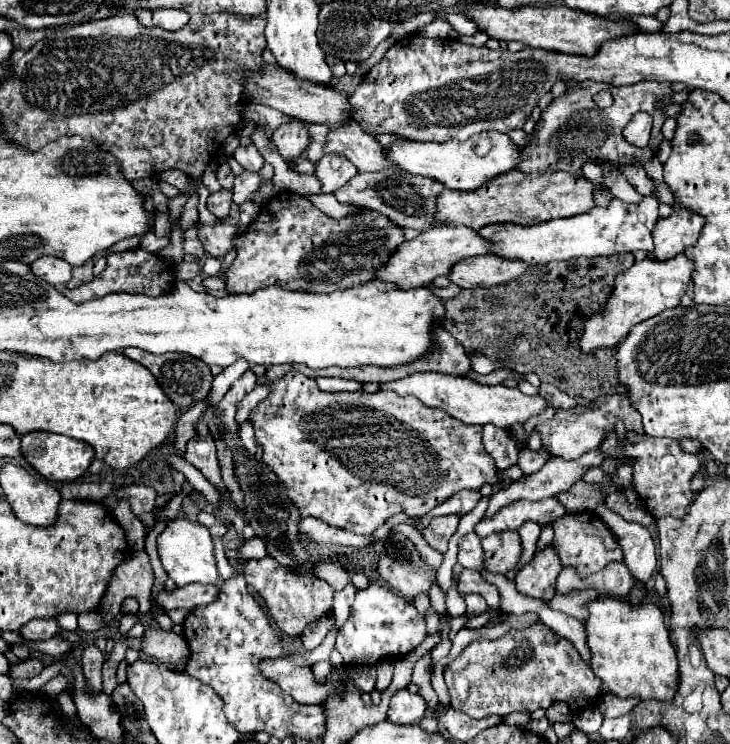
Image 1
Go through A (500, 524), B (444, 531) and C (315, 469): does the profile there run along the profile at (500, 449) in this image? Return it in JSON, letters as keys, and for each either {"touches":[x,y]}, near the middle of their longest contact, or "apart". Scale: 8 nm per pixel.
{"A":"apart","B":"apart","C":{"touches":[487,451]}}

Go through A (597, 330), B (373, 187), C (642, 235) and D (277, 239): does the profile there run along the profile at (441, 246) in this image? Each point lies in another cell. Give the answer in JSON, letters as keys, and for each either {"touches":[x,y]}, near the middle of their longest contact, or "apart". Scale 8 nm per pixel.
{"A":"apart","B":{"touches":[428,230]},"C":{"touches":[485,240]},"D":{"touches":[390,258]}}

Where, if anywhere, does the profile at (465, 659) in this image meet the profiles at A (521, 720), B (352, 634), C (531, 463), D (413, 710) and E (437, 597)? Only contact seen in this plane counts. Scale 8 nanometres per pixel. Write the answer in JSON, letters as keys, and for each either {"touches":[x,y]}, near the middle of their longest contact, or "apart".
{"A":{"touches":[516,711]},"B":"apart","C":"apart","D":"apart","E":"apart"}

